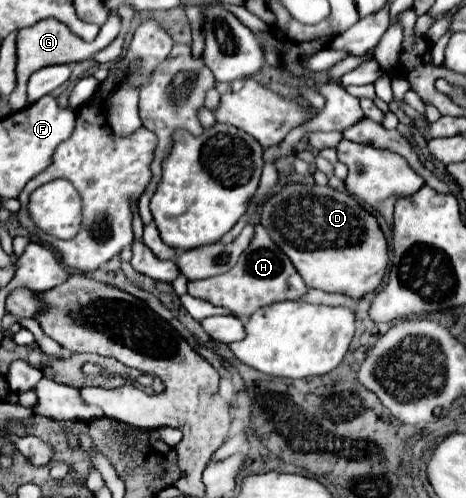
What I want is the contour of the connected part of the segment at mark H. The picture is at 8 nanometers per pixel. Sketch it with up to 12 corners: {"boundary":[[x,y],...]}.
{"boundary":[[263,226],[225,274],[189,294],[249,318],[307,286]]}

